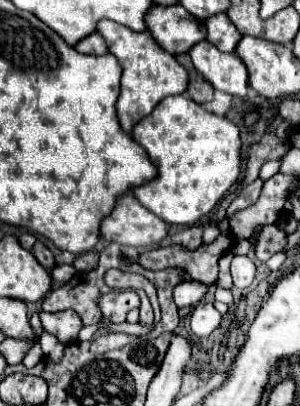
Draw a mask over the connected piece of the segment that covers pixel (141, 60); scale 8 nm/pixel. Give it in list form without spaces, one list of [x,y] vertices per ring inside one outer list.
[[[99,22],[99,30],[97,30],[107,46],[109,52],[119,60],[121,68],[123,68],[123,76],[121,76],[121,94],[117,100],[117,114],[119,114],[119,122],[123,126],[125,132],[131,134],[133,126],[143,120],[145,116],[149,116],[153,112],[153,108],[167,96],[175,96],[175,94],[183,94],[187,90],[187,70],[169,54],[165,52],[149,32],[133,32],[127,26],[119,26],[115,22]]]

